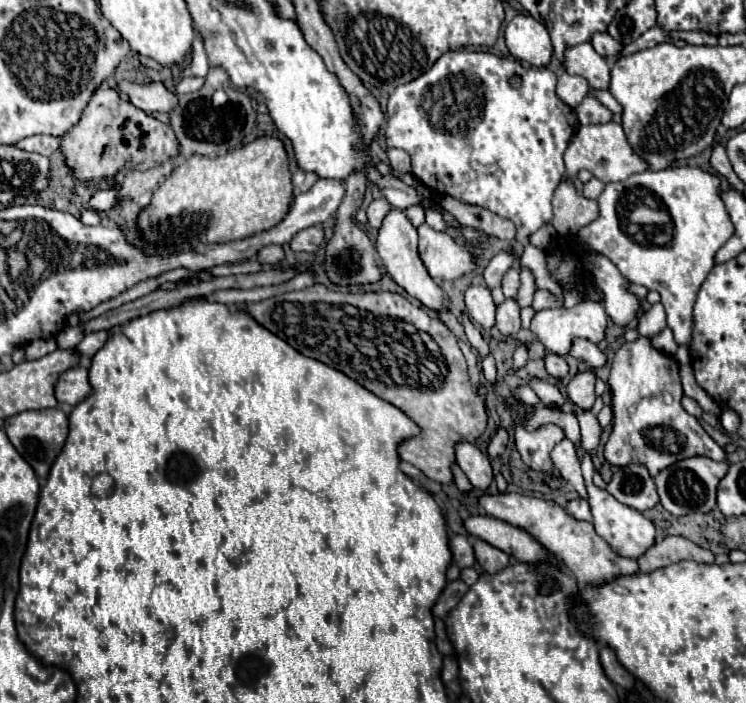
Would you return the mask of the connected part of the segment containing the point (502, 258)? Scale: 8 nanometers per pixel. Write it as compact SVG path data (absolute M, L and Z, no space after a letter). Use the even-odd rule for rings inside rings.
M505 250L505 252L499 252L489 264L487 268L483 270L483 278L487 282L489 288L495 288L495 286L501 286L501 276L511 268L515 256L513 256L513 250Z

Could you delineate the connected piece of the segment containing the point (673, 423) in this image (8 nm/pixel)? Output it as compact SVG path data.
M637 338L635 342L625 342L621 344L617 350L615 350L615 356L613 356L613 364L611 364L611 376L609 376L609 386L611 386L611 392L613 392L613 404L611 404L614 420L612 424L611 435L605 445L605 460L613 466L627 466L627 462L643 462L649 470L651 470L651 476L655 476L659 470L675 464L679 458L689 458L689 456L695 456L695 454L705 454L717 462L725 460L725 450L721 450L721 446L717 442L713 442L713 438L703 430L703 426L699 424L699 421L695 416L689 416L683 406L681 406L681 396L683 396L683 388L681 388L681 382L679 382L679 366L677 366L677 360L669 354L661 354L659 350L655 350L651 346L651 340L649 338Z

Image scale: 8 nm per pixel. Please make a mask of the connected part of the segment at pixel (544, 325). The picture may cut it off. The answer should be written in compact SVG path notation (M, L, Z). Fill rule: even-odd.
M583 300L573 308L559 308L559 310L539 310L535 312L533 320L531 320L531 332L547 346L549 352L555 352L559 356L567 354L567 350L571 348L571 338L587 338L591 342L599 342L605 336L605 326L607 326L607 314L605 308L599 302L593 300Z

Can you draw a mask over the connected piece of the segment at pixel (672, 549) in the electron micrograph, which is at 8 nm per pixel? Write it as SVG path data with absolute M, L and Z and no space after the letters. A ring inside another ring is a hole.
M667 536L663 542L651 546L651 550L647 550L637 562L639 562L639 570L649 574L657 568L675 564L675 562L681 562L681 560L695 560L695 562L713 564L715 556L713 556L713 552L693 544L687 538Z

